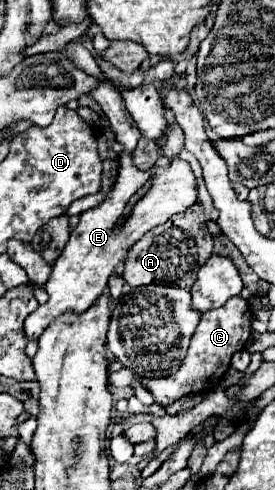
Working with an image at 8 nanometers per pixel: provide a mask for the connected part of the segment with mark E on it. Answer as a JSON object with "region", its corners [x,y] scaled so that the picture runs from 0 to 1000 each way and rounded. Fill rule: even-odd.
{"region":[[[269,84],[240,96],[240,112],[255,116],[255,124],[313,145],[320,153],[342,153],[356,157],[371,169],[356,173],[356,182],[335,190],[335,198],[349,202],[349,210],[371,218],[371,227],[385,231],[393,247],[400,247],[400,259],[422,276],[422,284],[436,284],[436,296],[444,296],[444,316],[436,316],[436,345],[429,345],[429,361],[422,361],[422,373],[407,382],[407,394],[400,402],[364,414],[356,422],[342,427],[320,427],[291,439],[291,455],[284,463],[255,476],[255,488],[233,504],[233,516],[204,529],[204,537],[189,541],[189,561],[182,569],[167,573],[160,590],[175,594],[182,610],[167,622],[145,622],[116,643],[102,643],[95,659],[87,659],[87,671],[95,671],[95,688],[102,692],[138,692],[145,680],[218,643],[233,643],[240,635],[269,635],[269,639],[298,639],[313,635],[393,586],[393,565],[407,561],[407,553],[451,533],[458,516],[480,508],[480,500],[524,480],[538,476],[545,467],[575,463],[575,459],[596,459],[625,439],[640,435],[669,435],[691,418],[713,414],[713,398],[720,398],[720,378],[713,378],[713,361],[691,345],[684,333],[669,329],[625,329],[625,353],[618,361],[553,361],[538,353],[531,361],[531,349],[502,349],[495,337],[480,333],[480,312],[502,296],[502,284],[509,284],[509,267],[495,263],[495,251],[480,243],[480,235],[451,222],[451,210],[444,210],[444,198],[436,190],[422,186],[422,178],[385,165],[385,157],[364,149],[364,137],[349,133],[335,108],[298,96],[291,84]],[[647,365],[676,365],[684,369],[684,394],[676,402],[662,398],[662,390],[647,390],[647,378],[640,369]],[[545,369],[545,386],[524,394],[524,402],[487,414],[487,422],[473,427],[473,435],[458,439],[458,418],[473,410],[473,402],[524,382],[524,373]]]}

